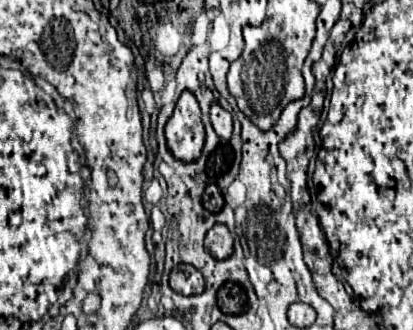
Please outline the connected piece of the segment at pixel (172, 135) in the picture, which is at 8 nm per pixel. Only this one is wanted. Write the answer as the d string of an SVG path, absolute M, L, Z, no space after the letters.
M189 90L179 96L173 116L165 126L165 136L169 150L177 160L193 162L201 154L205 144L205 128L201 122L199 102Z

